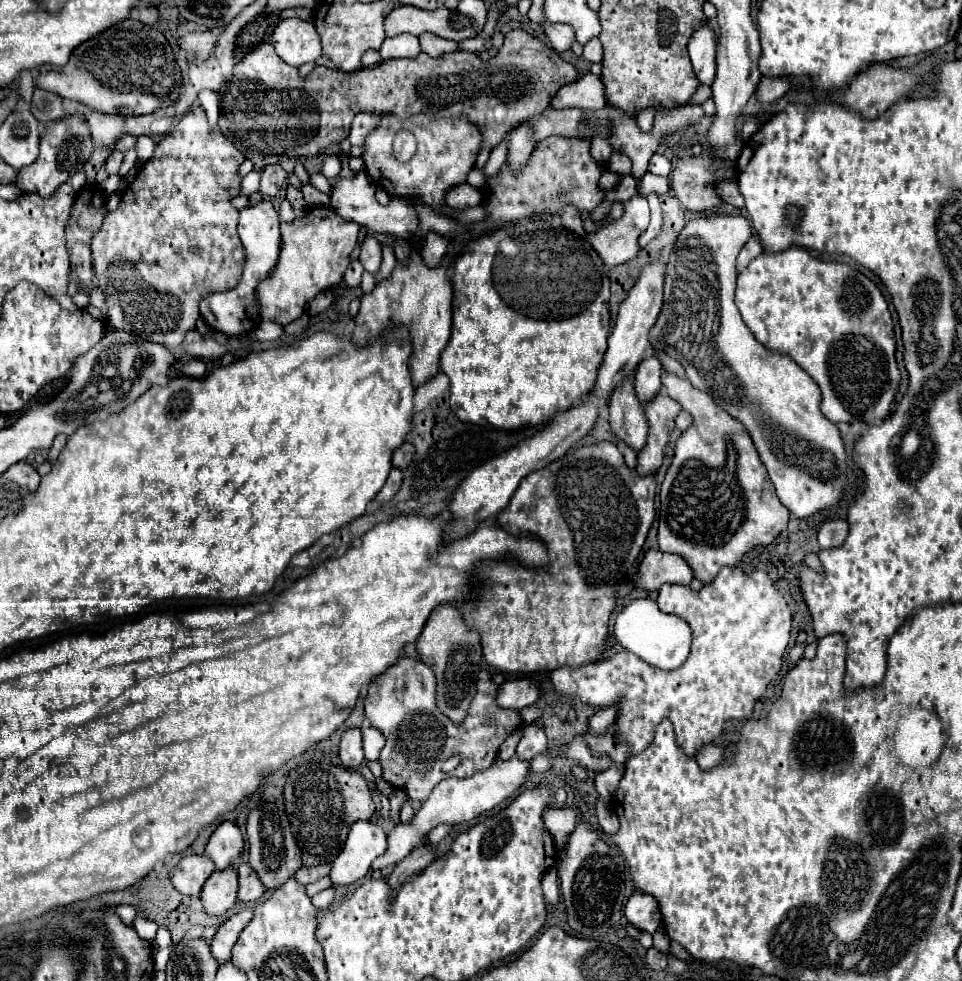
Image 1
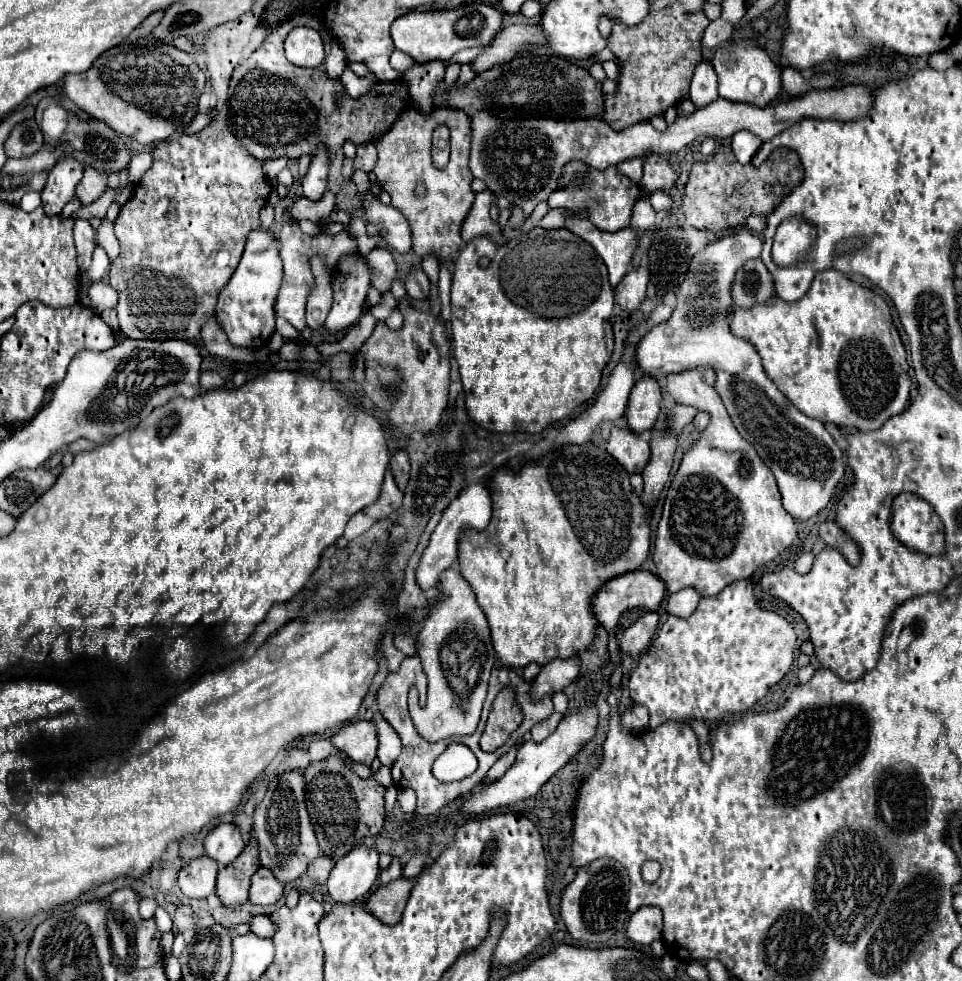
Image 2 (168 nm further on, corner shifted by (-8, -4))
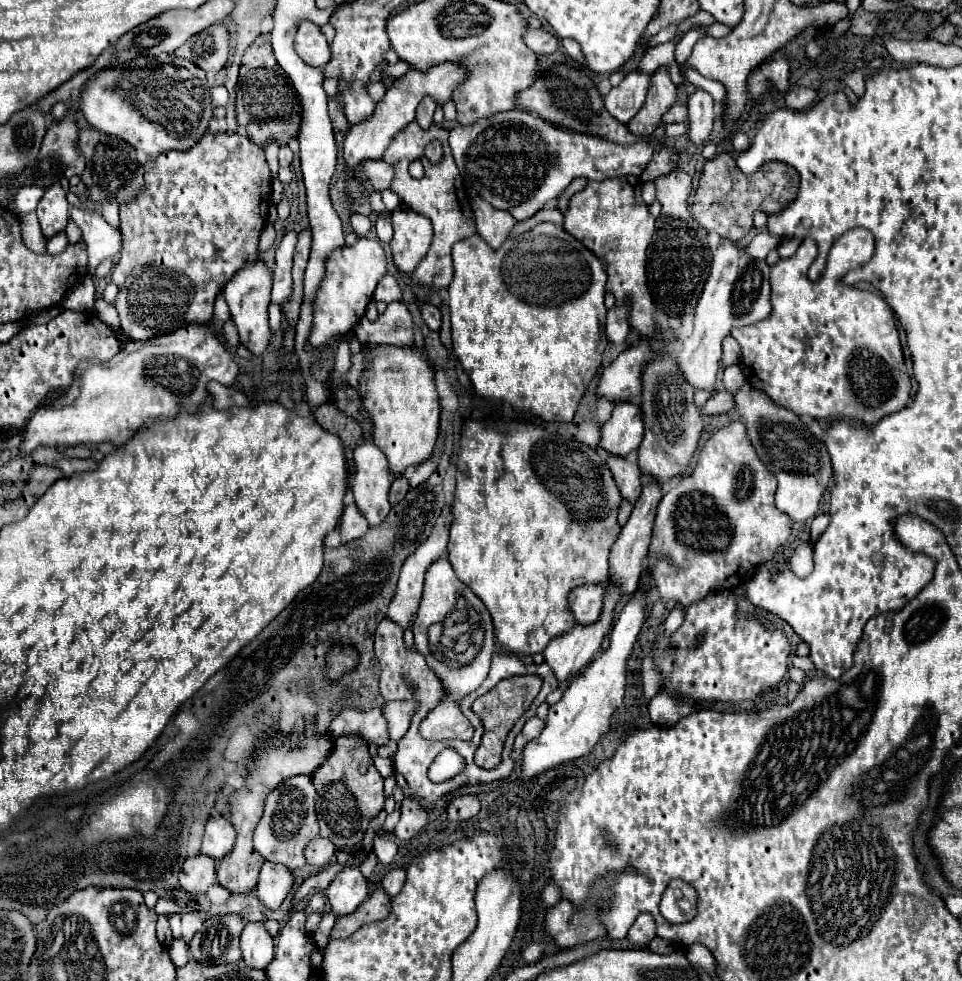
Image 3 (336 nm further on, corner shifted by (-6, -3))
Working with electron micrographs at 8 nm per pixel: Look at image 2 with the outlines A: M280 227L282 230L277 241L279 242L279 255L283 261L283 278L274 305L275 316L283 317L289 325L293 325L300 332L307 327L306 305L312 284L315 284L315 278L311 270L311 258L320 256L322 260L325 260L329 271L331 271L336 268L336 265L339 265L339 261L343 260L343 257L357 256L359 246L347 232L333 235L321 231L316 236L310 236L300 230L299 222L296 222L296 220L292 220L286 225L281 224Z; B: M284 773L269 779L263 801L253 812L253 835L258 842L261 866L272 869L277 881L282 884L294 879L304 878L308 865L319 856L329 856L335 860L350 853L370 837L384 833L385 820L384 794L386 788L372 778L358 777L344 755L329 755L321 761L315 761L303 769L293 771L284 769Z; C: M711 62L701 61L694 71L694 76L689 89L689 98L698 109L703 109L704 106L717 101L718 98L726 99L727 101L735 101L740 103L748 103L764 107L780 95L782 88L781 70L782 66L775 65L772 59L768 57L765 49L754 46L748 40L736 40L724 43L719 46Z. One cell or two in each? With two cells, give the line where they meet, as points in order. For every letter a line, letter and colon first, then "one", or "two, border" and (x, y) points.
A: one
B: two, border (303, 771), (306, 809), (321, 855)
C: two, border (711, 62), (717, 80), (716, 87), (719, 97)

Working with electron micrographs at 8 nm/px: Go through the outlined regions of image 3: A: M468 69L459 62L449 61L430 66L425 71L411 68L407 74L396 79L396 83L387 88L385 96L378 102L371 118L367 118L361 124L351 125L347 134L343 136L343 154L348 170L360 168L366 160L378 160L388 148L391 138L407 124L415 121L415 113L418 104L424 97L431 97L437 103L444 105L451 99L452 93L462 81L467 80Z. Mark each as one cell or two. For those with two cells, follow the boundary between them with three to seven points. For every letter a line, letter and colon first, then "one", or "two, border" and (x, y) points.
A: one

